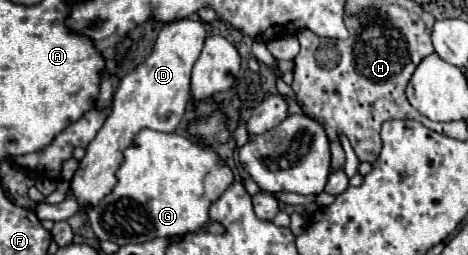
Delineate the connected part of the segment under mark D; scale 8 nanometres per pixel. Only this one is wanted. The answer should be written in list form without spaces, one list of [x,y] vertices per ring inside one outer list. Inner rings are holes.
[[[181,19],[163,25],[153,53],[125,75],[113,95],[111,111],[95,135],[95,139],[87,145],[85,157],[79,161],[79,171],[75,171],[71,179],[71,193],[79,201],[79,205],[95,207],[109,191],[113,191],[117,183],[117,169],[123,163],[123,151],[133,143],[141,129],[153,129],[163,133],[173,133],[185,115],[189,105],[189,79],[191,69],[203,49],[205,43],[205,25],[193,19]]]

